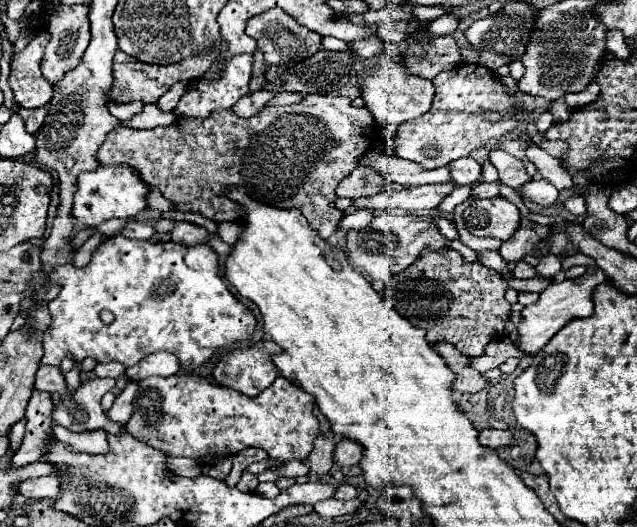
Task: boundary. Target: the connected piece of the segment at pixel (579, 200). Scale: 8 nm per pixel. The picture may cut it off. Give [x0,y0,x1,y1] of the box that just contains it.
[565,195,586,216]

